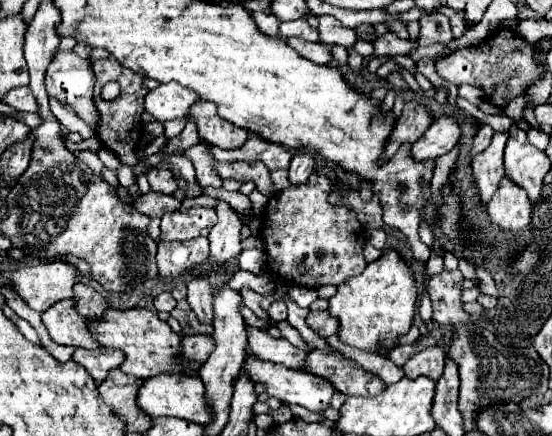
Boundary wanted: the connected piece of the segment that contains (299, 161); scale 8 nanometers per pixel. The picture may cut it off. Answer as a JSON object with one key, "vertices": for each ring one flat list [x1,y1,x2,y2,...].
{"vertices":[[295,154,293,162,289,166,289,182,293,186,305,184,309,174,313,172,313,166,315,166,315,160,309,158,309,154]]}

